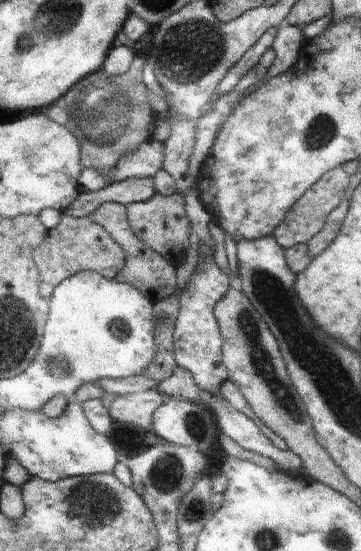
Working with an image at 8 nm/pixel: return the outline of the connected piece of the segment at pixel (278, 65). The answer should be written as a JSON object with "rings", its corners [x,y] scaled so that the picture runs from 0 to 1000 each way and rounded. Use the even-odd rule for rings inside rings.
{"rings":[[[792,42],[776,44],[773,58],[762,64],[762,73],[753,80],[762,109],[740,127],[740,134],[717,149],[734,149],[734,145],[745,145],[745,142],[756,142],[767,134],[795,131],[828,105],[828,91],[845,73],[845,65],[834,62],[828,49]]]}

